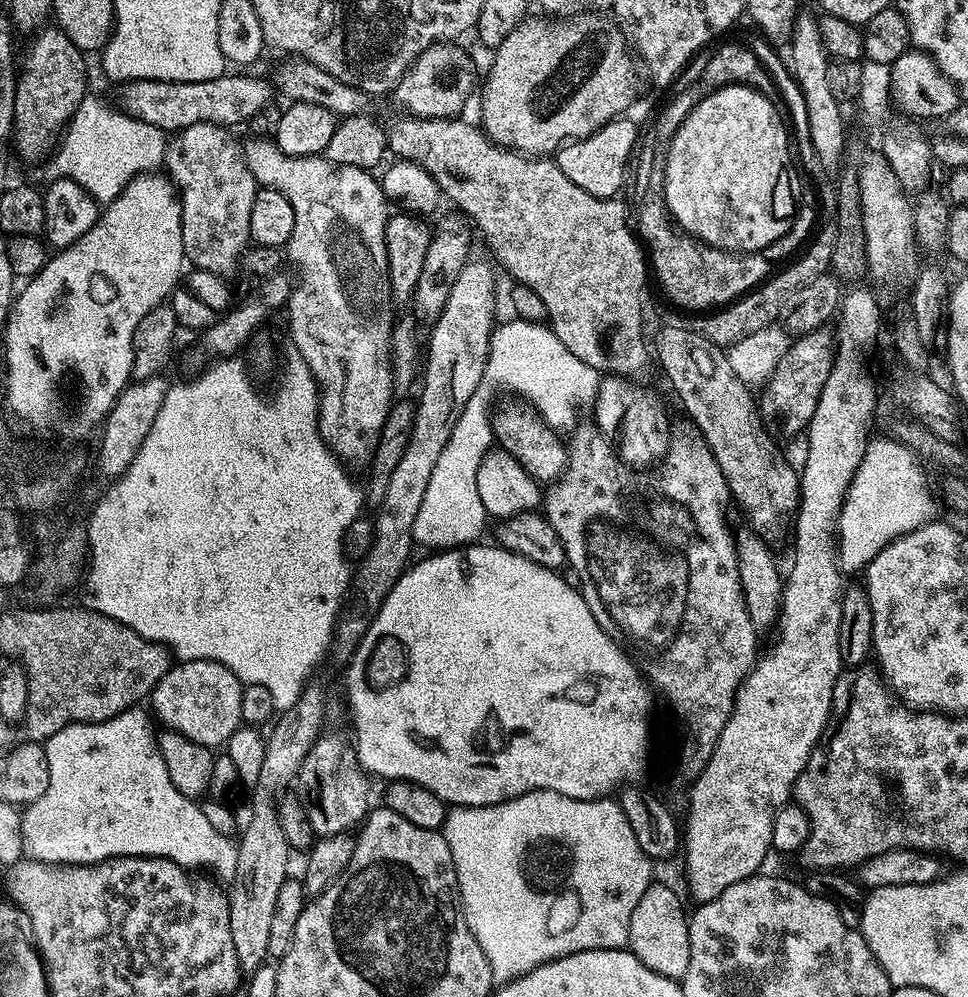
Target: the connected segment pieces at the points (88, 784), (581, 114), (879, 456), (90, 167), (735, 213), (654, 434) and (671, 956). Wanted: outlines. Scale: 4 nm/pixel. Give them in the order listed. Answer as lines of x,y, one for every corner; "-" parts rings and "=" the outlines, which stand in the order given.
116,717
103,720
97,724
68,724
58,734
43,741
50,782
46,786
46,794
33,804
27,805
22,812
21,834
24,840
23,851
33,860
43,860
47,864
98,864
101,860
112,860
116,856
161,856
173,860
176,864
189,870
214,868
218,872
231,874
236,871
236,844
229,837
218,834
214,826
206,818
203,807
193,797
183,796
170,782
170,774
166,770
166,762
162,762
160,741
154,731
154,724
120,724
=
580,10
575,14
565,15
563,18
549,18
544,14
539,15
540,16
535,16
535,14
529,15
514,30
510,30
510,34
506,34
506,42
502,42
502,46
498,46
494,50
493,56
496,57
493,58
492,65
488,68
488,77
486,77
485,80
483,77
482,91
479,93
479,96
481,95
481,121
479,120
479,123
482,125
484,135
487,136
492,143
500,145
501,148
527,154
533,158
547,157
549,154
555,153
561,146
573,140
581,140
590,134
594,134
603,124
609,124
612,120
623,117
625,113
627,113
624,111
636,100
637,61
634,59
634,56
634,61
632,61
631,54
624,49
624,36
620,33
619,26
615,24
617,21
613,19
611,15
597,14
592,10
=
869,439
866,454
852,479
838,529
838,563
841,573
867,569
868,563
899,536
929,523
936,512
936,500
928,485
925,465
899,439
=
85,95
84,101
81,102
78,110
72,115
72,121
66,129
68,152
72,155
72,172
70,172
70,176
71,179
77,180
84,187
88,195
95,198
101,205
107,206
111,200
120,196
120,191
134,177
159,169
165,163
169,137
158,126
150,126
148,122
135,120
127,113
103,104
102,101
92,95
=
730,84
710,94
688,112
667,145
668,161
663,175
669,213
687,235
709,244
711,248
743,254
761,253
787,233
798,209
798,168
794,163
793,149
792,152
788,149
790,132
788,128
784,129
785,117
780,117
776,107
761,92
755,92
746,85
=
617,374
605,375
596,391
594,423
612,441
625,464
652,466
663,460
668,452
670,427
659,394
637,380
=
654,880
631,913
628,948
647,969
675,980
683,979
690,960
689,915
681,898
660,880

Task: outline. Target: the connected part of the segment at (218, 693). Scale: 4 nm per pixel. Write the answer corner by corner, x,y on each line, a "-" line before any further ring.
186,660
173,663
172,669
156,683
150,708
165,729
215,749
216,744
227,745
230,734
241,727
243,692
240,680
226,666
213,660

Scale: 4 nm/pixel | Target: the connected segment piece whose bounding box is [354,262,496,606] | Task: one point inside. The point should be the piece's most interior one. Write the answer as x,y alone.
458,350

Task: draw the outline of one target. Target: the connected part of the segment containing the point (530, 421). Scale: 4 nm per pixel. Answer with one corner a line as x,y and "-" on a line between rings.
512,398
500,409
491,413
492,435
495,443
518,458
521,466
531,474
537,482
551,482
563,472
568,465
568,450
565,441
560,441
561,433
552,428
527,399

